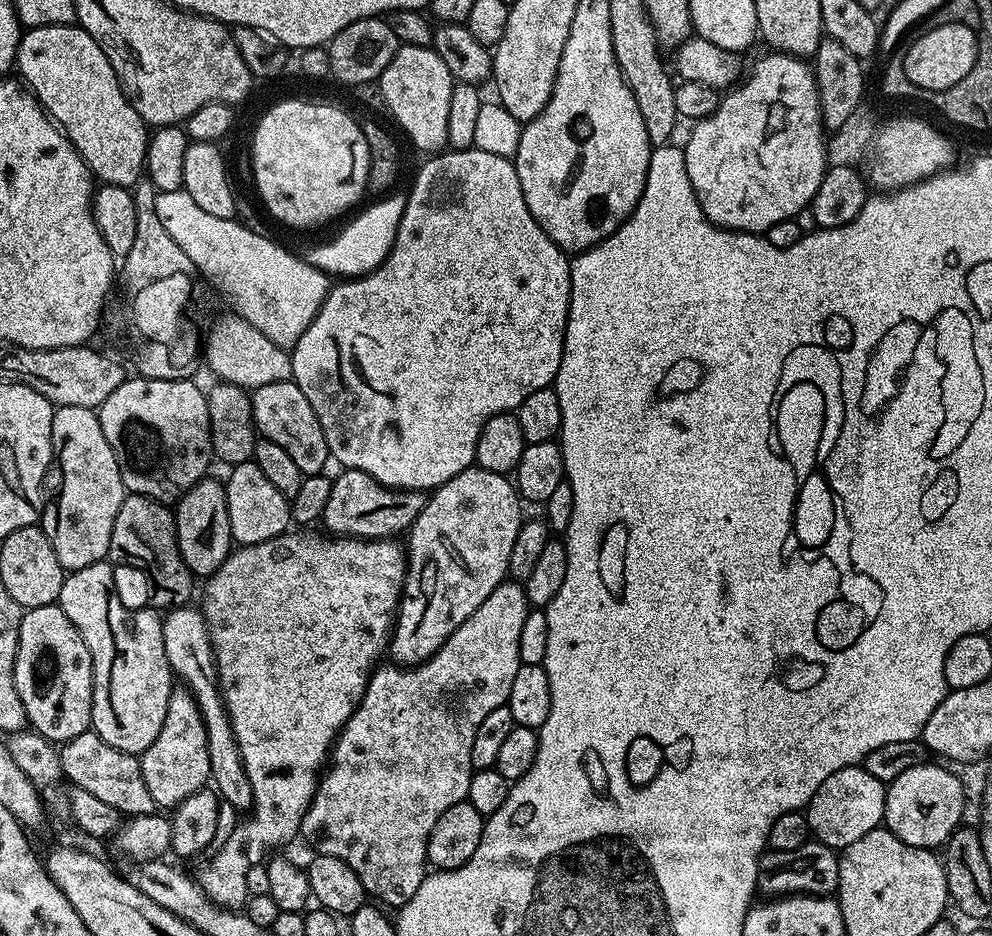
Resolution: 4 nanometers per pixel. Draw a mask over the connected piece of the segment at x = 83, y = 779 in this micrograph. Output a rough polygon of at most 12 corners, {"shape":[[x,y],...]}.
{"shape":[[91,730],[63,741],[64,780],[128,818],[157,811],[140,761]]}

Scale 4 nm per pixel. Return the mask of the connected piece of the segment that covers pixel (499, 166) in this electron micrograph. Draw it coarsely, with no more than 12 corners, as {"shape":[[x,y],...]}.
{"shape":[[429,155],[290,350],[341,469],[428,494],[555,381],[572,265]]}

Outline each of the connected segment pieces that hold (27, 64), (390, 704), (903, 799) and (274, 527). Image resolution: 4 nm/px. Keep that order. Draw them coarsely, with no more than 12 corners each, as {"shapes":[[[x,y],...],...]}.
{"shapes":[[[27,29],[14,68],[97,181],[145,175],[149,129],[102,46]],[[505,582],[425,664],[377,667],[302,818],[381,905],[422,886],[508,703]],[[940,762],[886,784],[883,827],[915,848],[947,844],[964,784]],[[255,459],[230,468],[226,510],[237,545],[270,542],[290,502]]]}

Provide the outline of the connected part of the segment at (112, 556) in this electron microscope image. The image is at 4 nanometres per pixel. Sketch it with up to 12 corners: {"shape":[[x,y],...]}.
{"shape":[[125,495],[107,559],[148,579],[151,607],[185,607],[193,574],[173,513]]}

